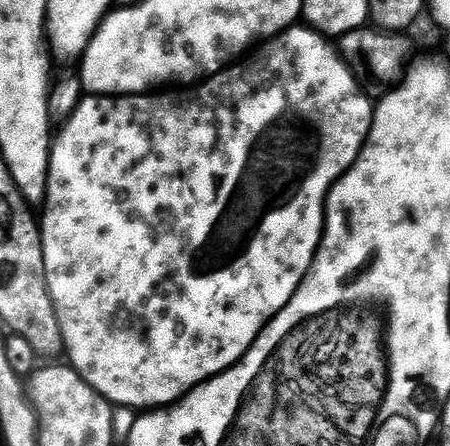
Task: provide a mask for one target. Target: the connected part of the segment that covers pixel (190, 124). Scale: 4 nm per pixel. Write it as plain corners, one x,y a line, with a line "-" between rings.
293,25
283,31
275,39
269,39
263,44
261,55
253,54
247,61
239,65
233,65
219,75
213,75
211,79
193,86
191,89
172,89
169,95
164,93
141,93
138,95
106,95
85,94
74,113
67,116
64,128
59,128
52,145
52,165
50,168
50,180
46,204
52,214
52,224
43,228
44,236
44,276
48,278
50,297
54,301
56,315
60,318
60,328
64,338
64,351
68,355
67,362
88,382
99,395
104,396
109,403
120,407
144,407
140,409
164,409
169,405
179,404
189,392
197,387
216,378
224,371
236,366
247,355
248,350
255,345
265,327
283,311
284,306
291,303
300,284
309,278
315,264
316,256
321,250
320,238
324,235
324,202
335,188
336,184
356,166
356,160
360,158
370,136
374,130
374,103
368,100
366,92
360,88
358,80
352,76
352,71
340,60
340,55
331,47
329,40
319,31
307,25

